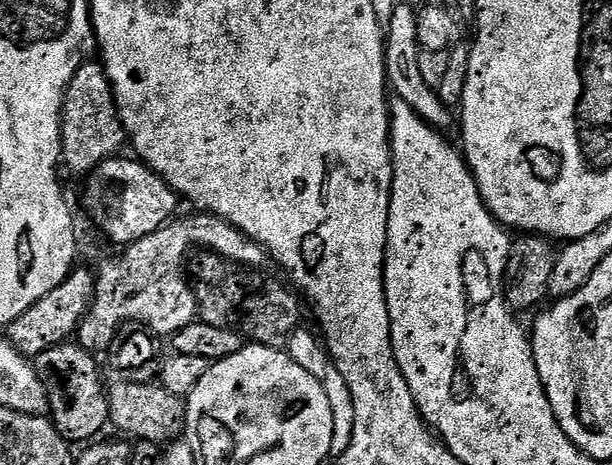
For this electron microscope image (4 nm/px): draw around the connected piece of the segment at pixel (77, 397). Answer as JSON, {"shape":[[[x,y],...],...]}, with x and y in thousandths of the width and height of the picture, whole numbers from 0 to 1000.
{"shape":[[[126,735],[87,744],[54,774],[59,800],[77,834],[80,901],[103,944],[123,959],[154,948],[181,901],[181,875],[175,862],[178,834],[173,824],[168,828],[168,809],[155,774],[160,774],[157,759],[142,757]]]}

